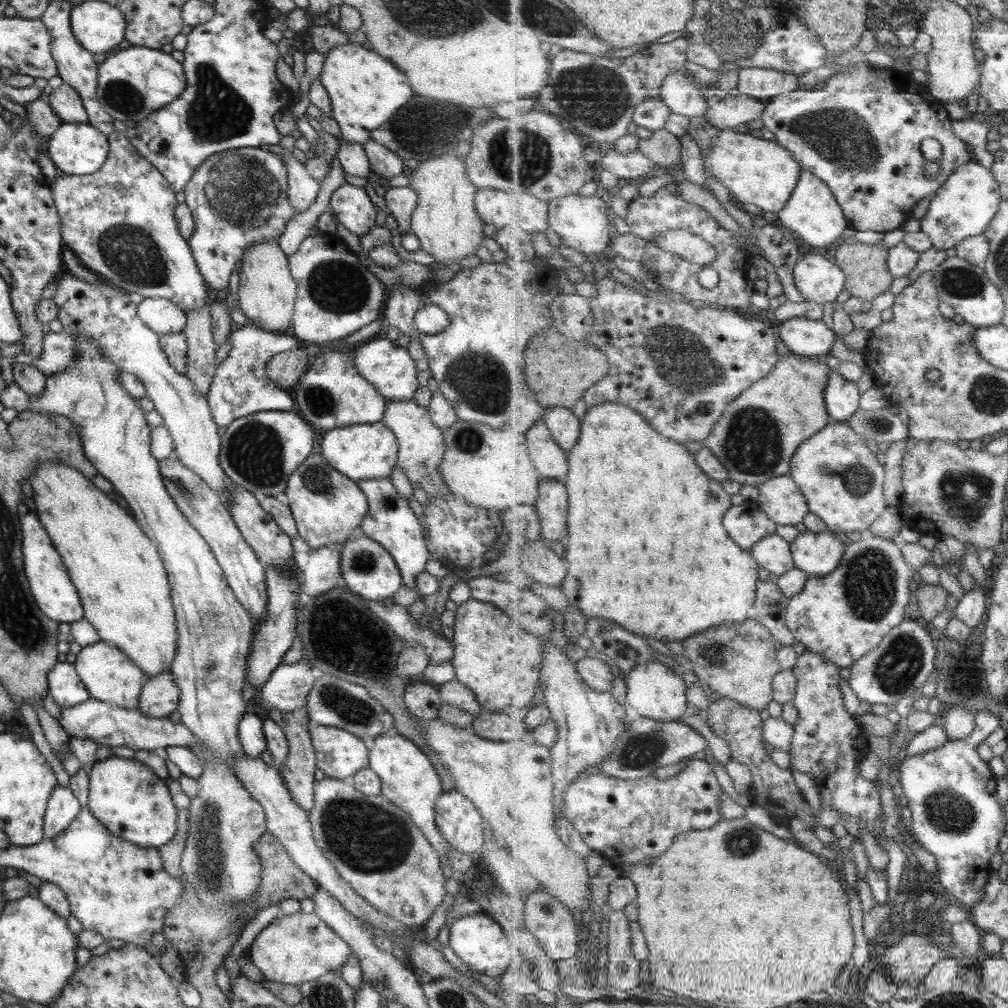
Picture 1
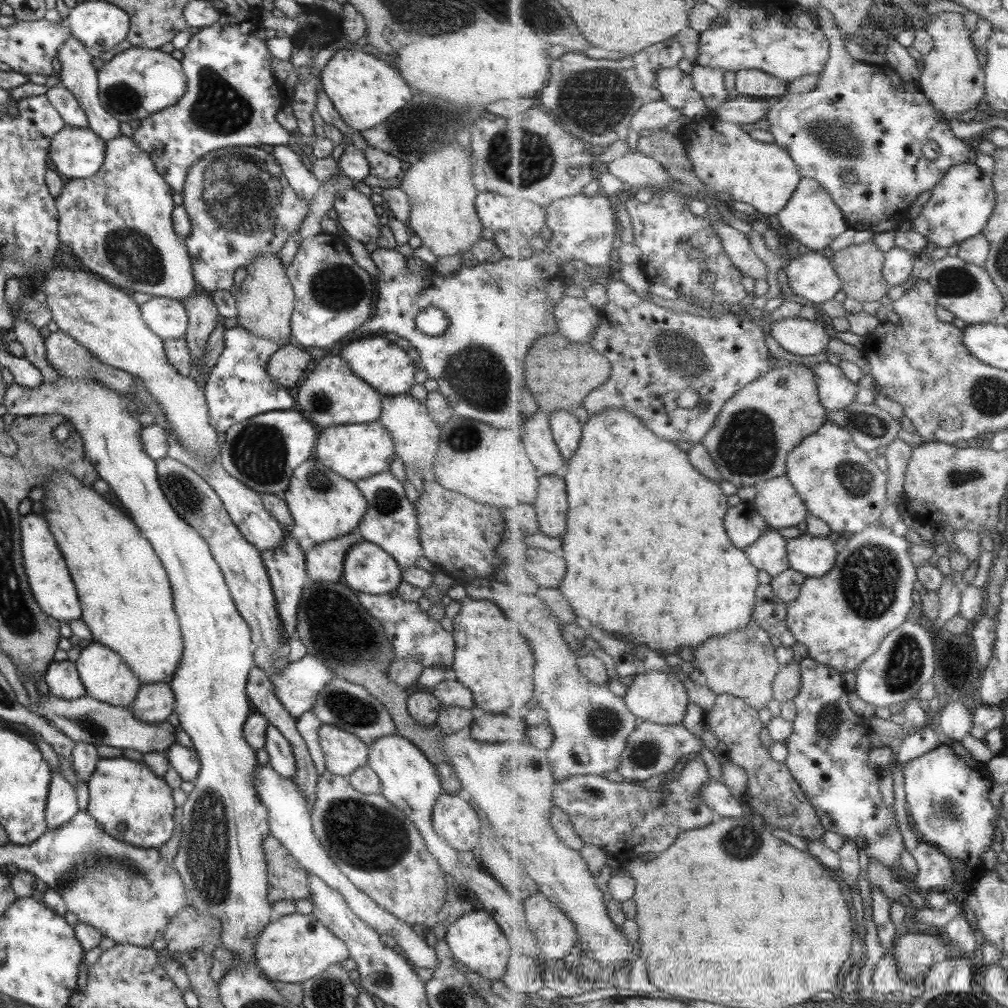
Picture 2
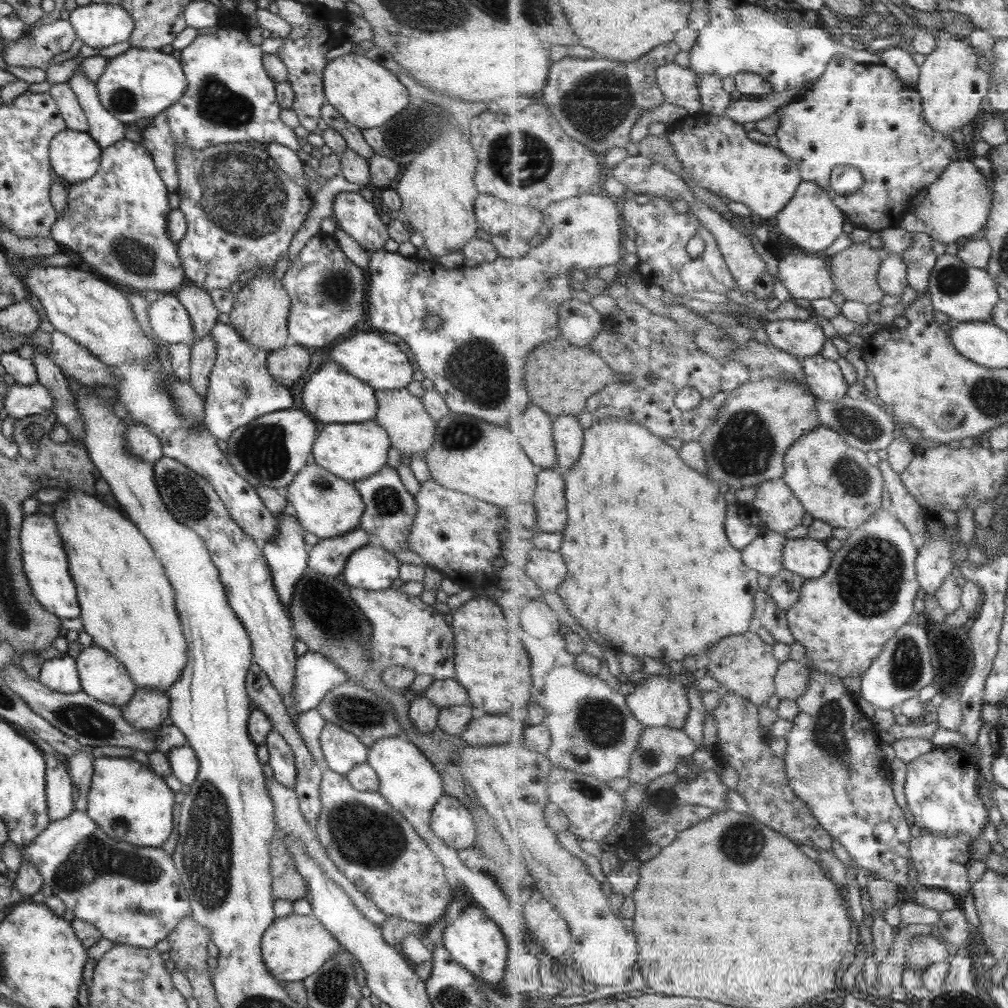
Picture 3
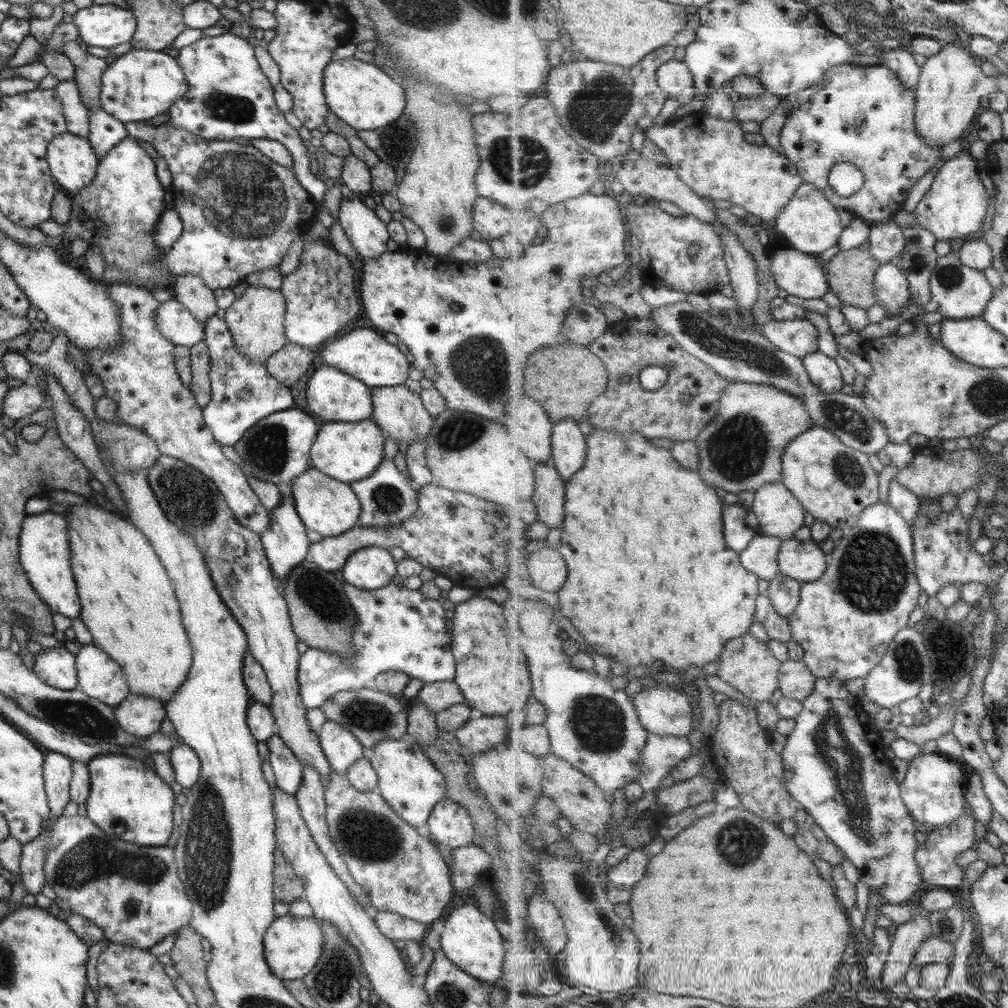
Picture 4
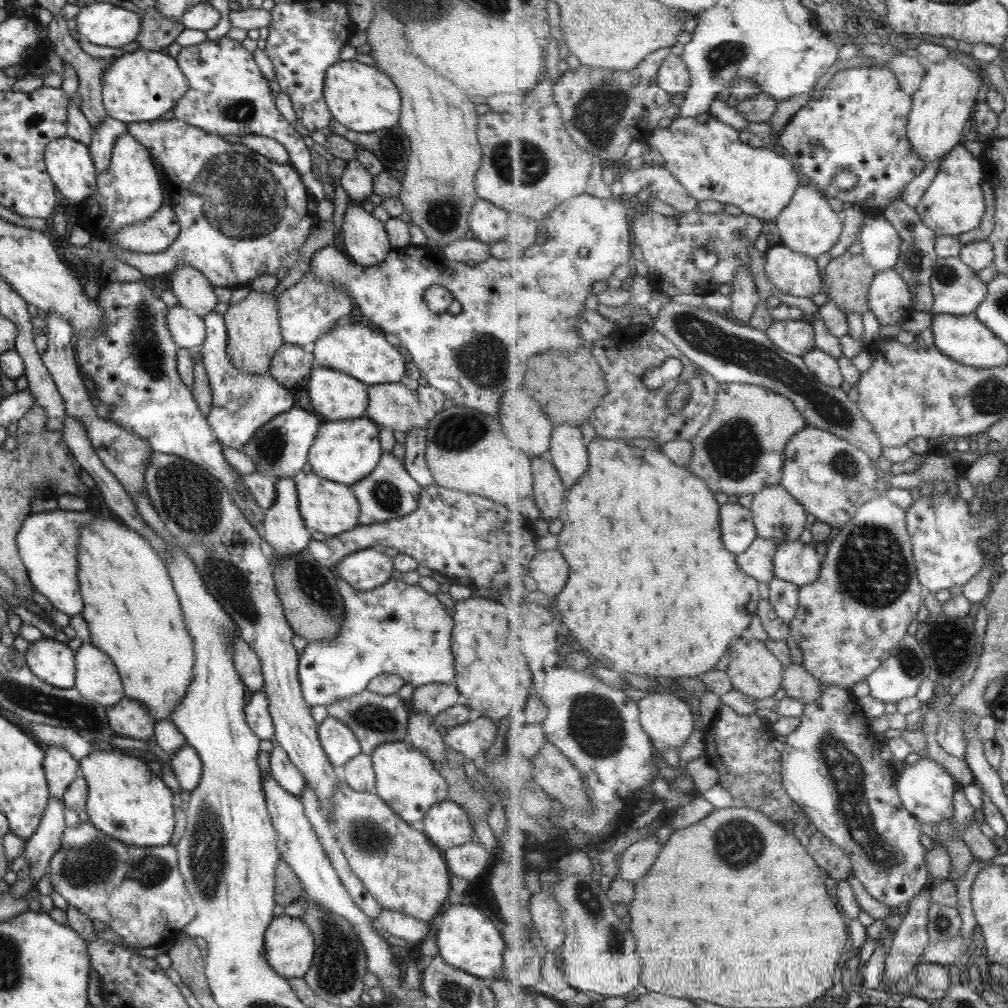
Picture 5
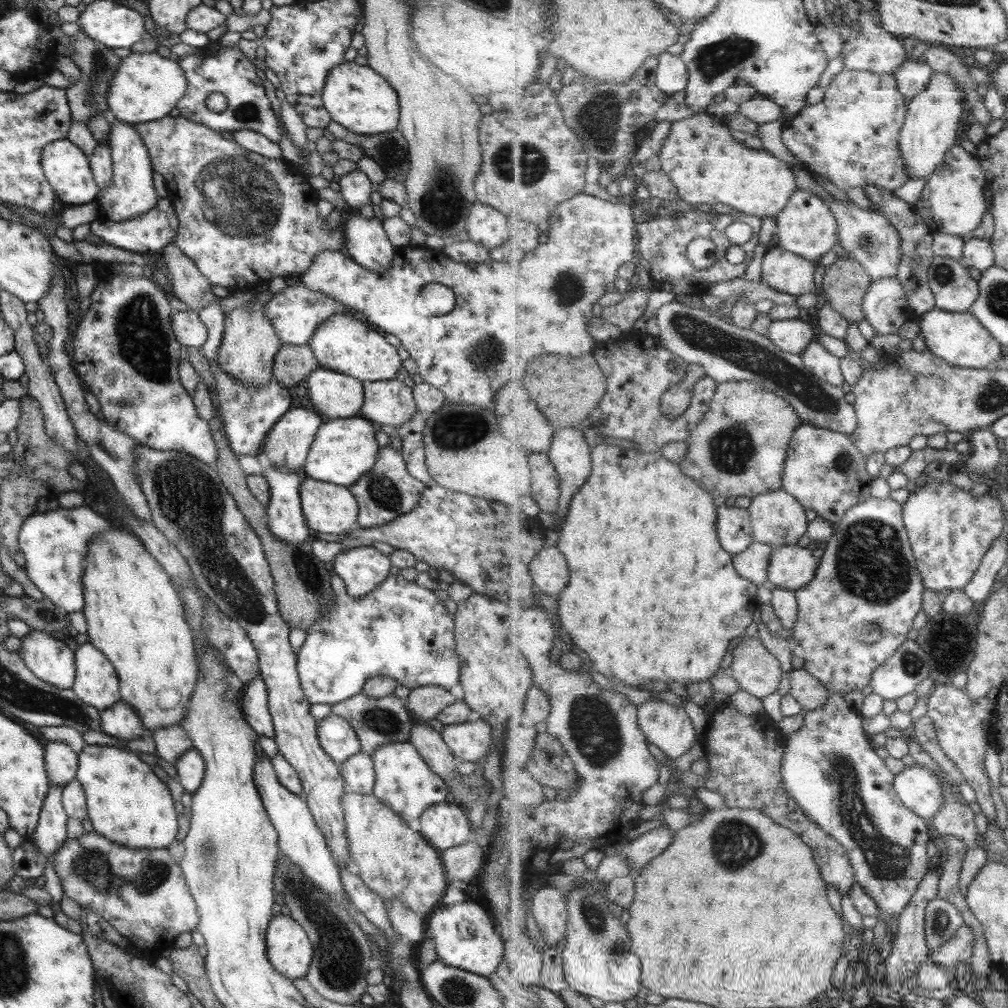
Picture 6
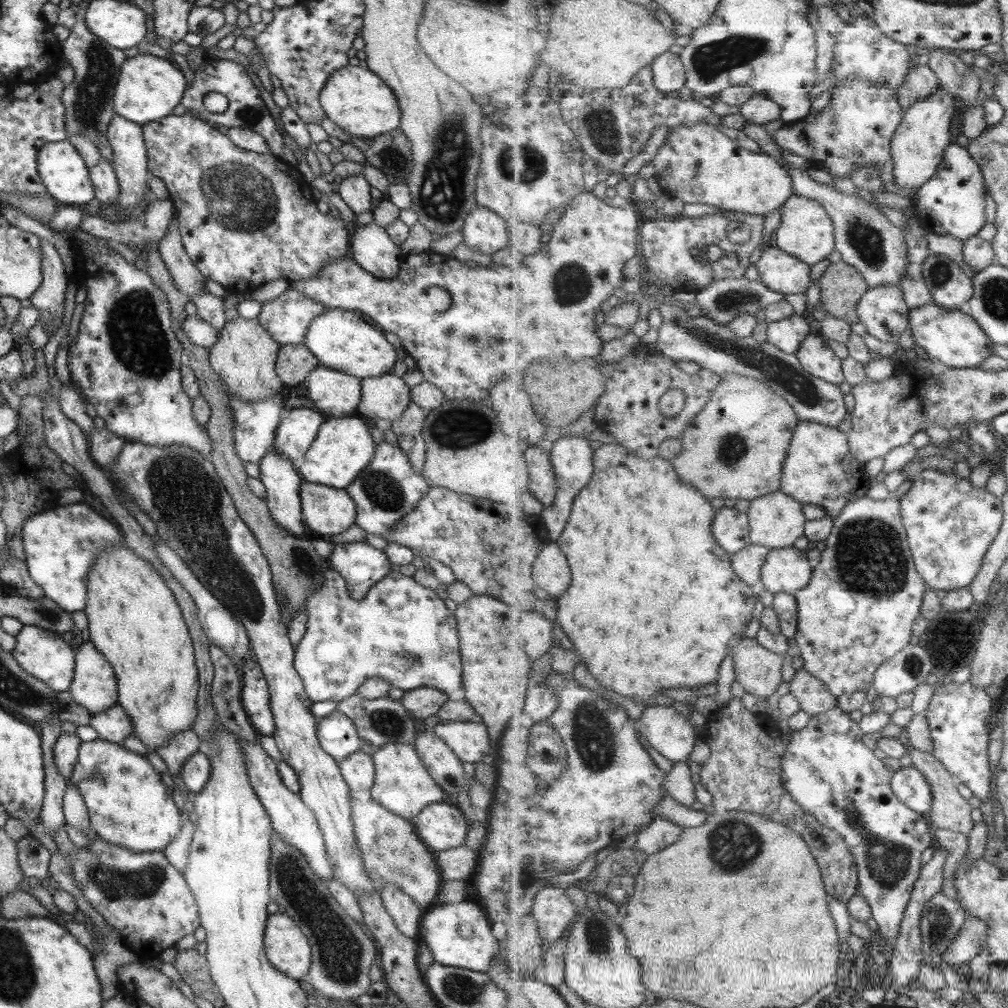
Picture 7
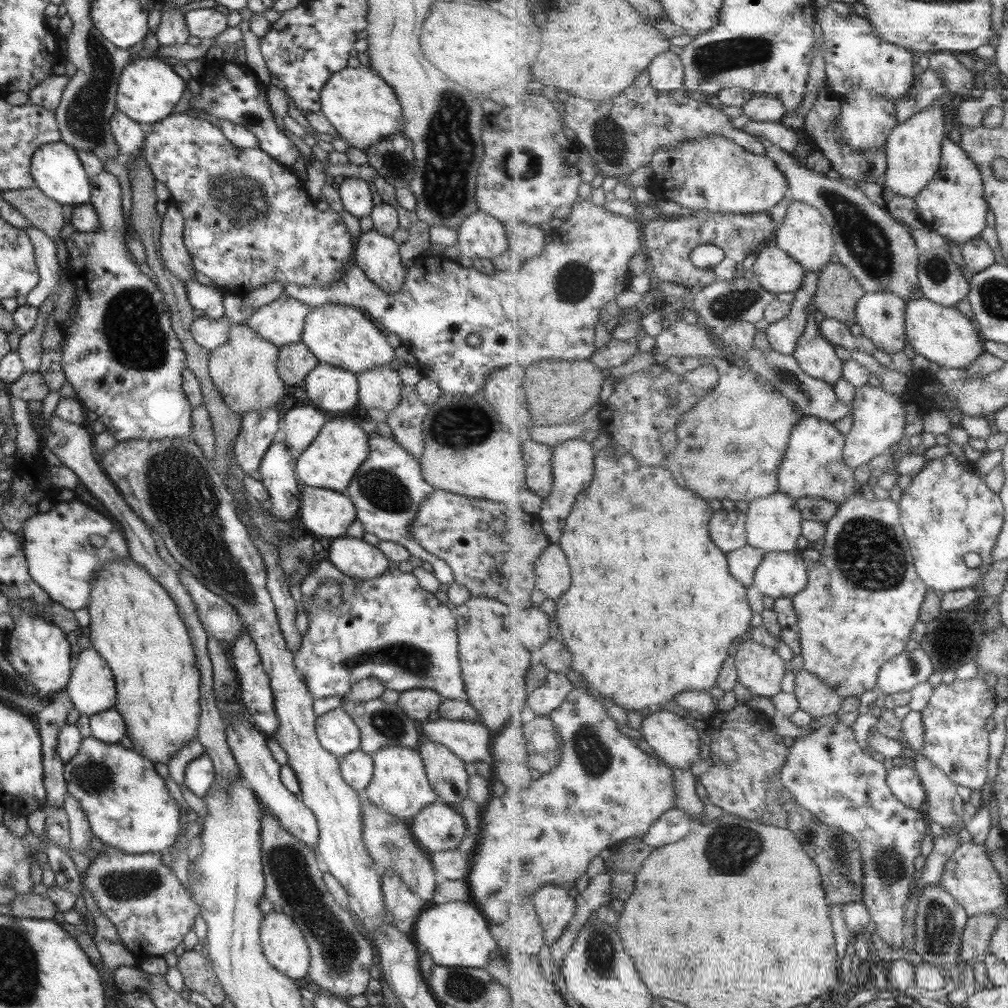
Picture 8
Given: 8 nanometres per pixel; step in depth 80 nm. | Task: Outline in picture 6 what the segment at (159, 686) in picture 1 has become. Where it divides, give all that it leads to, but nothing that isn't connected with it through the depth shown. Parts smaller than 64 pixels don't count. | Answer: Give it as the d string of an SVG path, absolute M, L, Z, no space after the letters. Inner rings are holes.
M122 700L103 709L98 715L100 716L100 730L111 738L129 742L145 732L140 718Z

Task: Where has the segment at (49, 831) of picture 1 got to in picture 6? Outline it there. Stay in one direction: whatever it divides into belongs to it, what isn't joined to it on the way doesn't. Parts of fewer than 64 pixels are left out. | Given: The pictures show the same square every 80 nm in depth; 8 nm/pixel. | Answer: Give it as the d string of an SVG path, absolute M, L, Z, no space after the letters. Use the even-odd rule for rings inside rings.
M49 741L44 746L44 765L51 785L62 786L74 779L77 770L76 752L63 741Z

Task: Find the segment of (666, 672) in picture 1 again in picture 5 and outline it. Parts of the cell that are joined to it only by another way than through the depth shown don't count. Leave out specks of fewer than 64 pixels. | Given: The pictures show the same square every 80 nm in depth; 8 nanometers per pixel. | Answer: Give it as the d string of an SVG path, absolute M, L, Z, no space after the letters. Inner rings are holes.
M660 689L649 690L648 695L639 699L640 705L640 723L644 725L645 732L655 741L659 741L664 746L674 746L674 748L683 748L687 740L693 734L693 712L691 707L672 694L665 694Z

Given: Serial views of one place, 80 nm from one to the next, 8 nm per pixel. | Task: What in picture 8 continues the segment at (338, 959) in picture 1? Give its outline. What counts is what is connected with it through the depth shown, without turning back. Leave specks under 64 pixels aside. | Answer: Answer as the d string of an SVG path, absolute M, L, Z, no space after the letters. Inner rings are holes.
M270 911L262 916L259 942L267 963L290 979L307 974L309 948L301 931L285 913Z

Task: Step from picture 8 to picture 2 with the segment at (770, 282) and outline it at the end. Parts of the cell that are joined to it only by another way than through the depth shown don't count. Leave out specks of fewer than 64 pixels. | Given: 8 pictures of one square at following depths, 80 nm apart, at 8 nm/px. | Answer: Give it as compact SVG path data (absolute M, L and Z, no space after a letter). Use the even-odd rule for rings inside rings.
M808 252L793 257L786 266L786 273L795 294L810 300L817 307L822 302L833 300L843 288L843 281L827 252Z

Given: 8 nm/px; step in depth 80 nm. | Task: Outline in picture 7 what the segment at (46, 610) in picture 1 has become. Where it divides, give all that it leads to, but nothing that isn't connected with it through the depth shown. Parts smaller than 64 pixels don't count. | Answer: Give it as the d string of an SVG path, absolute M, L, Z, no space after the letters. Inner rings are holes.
M84 502L55 505L29 517L22 524L22 546L28 575L45 597L64 612L83 611L86 605L86 576L100 552L122 544L115 524L95 513Z

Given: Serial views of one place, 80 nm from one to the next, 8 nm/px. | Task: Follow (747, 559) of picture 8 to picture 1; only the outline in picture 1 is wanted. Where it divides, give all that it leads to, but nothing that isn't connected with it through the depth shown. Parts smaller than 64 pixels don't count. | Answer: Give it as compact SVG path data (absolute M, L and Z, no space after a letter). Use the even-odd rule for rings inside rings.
M777 533L762 538L749 551L760 567L776 578L796 567L790 542Z

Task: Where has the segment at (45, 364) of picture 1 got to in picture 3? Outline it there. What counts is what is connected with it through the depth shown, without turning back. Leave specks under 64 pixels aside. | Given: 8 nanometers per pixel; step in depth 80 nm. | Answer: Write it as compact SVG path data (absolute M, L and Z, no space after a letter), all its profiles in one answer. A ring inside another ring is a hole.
M57 331L51 332L48 358L59 368L66 379L71 379L85 387L115 384L109 367L94 358L85 348L71 338Z

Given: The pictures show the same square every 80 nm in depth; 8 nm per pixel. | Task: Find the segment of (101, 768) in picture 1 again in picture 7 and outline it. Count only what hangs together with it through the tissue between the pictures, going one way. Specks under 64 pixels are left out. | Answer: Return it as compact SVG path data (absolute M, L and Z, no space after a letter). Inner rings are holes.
M101 739L80 741L77 758L67 777L81 795L90 828L105 843L133 853L162 852L181 829L171 789L161 784L159 773L144 755L125 750L121 744Z

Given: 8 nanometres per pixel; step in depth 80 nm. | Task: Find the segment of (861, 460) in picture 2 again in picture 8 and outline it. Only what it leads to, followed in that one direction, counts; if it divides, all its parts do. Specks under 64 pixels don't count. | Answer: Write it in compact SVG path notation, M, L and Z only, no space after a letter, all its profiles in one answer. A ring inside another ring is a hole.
M806 416L793 427L790 441L779 468L779 491L798 498L826 498L840 504L860 494L855 469L844 459L847 436L841 434L832 422L821 417Z

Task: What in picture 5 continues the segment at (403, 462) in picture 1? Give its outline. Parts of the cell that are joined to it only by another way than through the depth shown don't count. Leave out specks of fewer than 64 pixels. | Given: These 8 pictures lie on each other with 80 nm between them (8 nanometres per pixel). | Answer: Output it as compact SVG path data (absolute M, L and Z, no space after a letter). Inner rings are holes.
M383 383L367 385L367 408L364 416L379 428L408 430L425 428L427 418L421 415L422 408L413 391L405 385Z

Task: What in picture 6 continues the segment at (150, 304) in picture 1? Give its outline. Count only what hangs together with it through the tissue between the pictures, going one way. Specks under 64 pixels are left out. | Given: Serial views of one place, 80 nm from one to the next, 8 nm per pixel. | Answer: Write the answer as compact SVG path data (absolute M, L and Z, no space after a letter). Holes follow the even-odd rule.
M175 311L170 315L170 324L176 342L183 348L200 349L204 344L206 330L197 312Z

